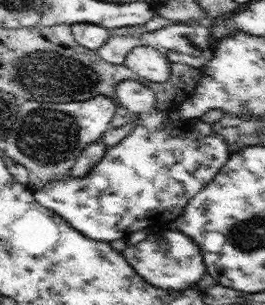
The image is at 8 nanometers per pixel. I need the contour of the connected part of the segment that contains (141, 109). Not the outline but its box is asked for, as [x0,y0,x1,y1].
[33,80,231,243]

